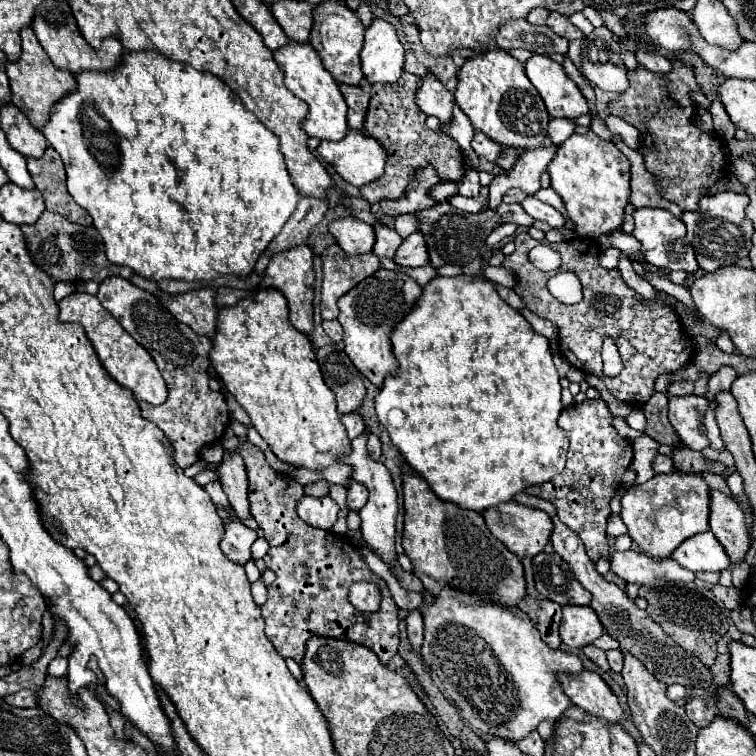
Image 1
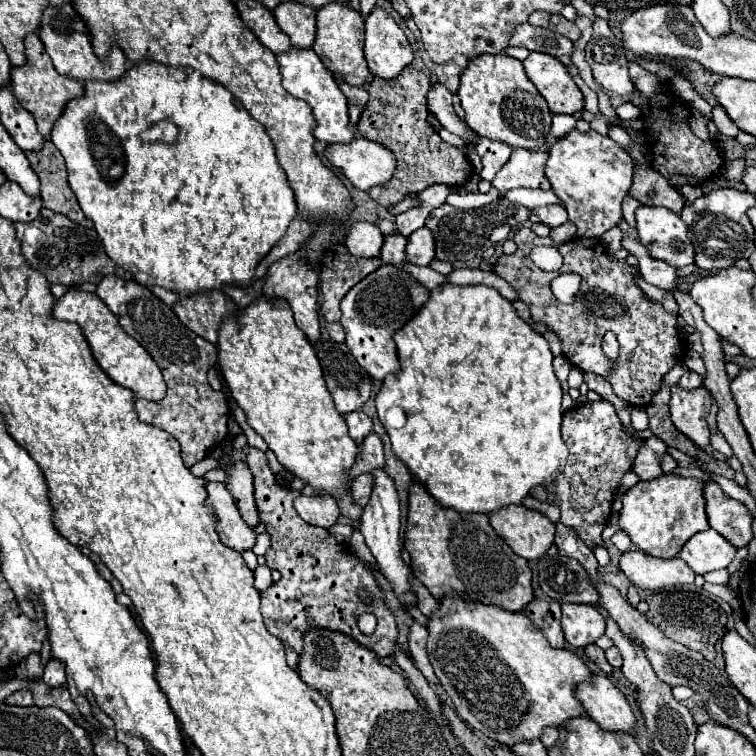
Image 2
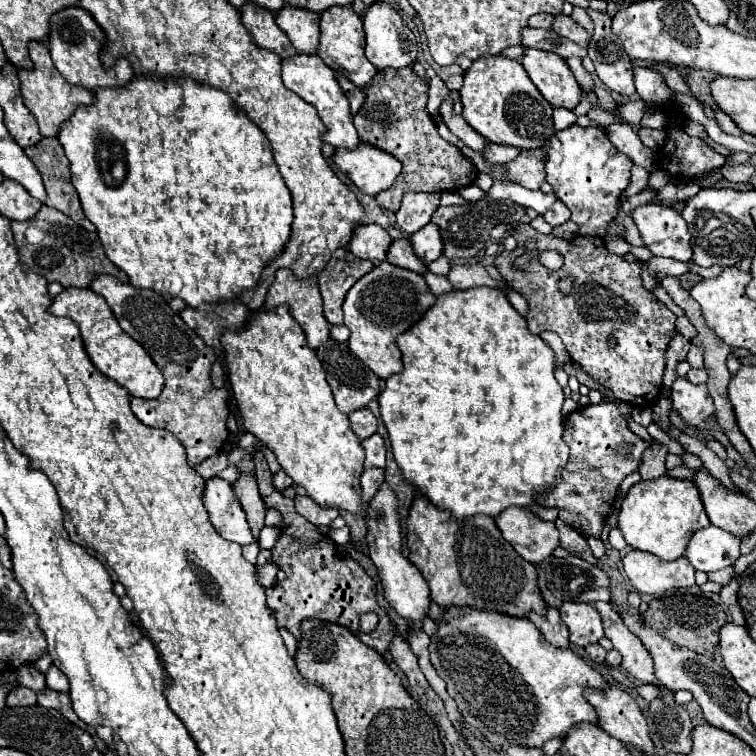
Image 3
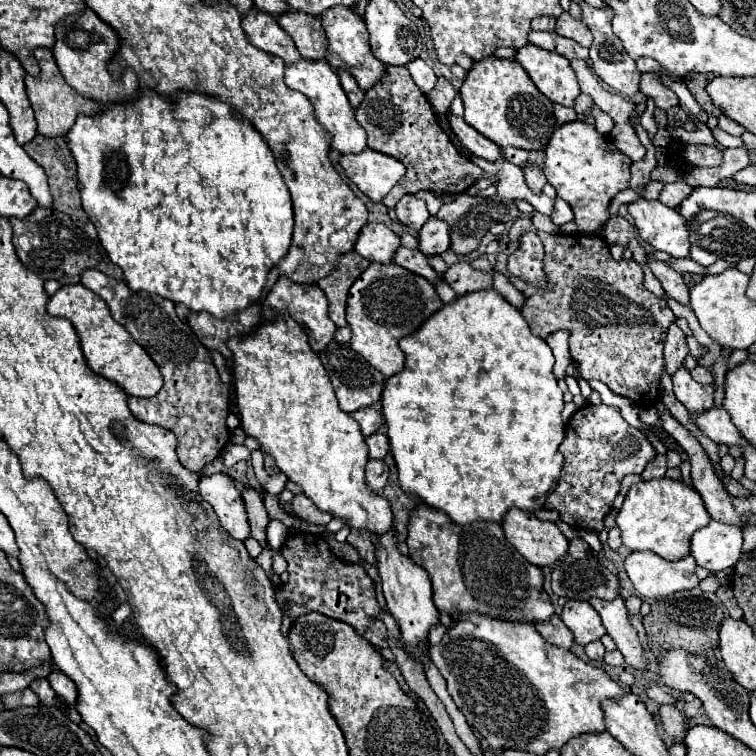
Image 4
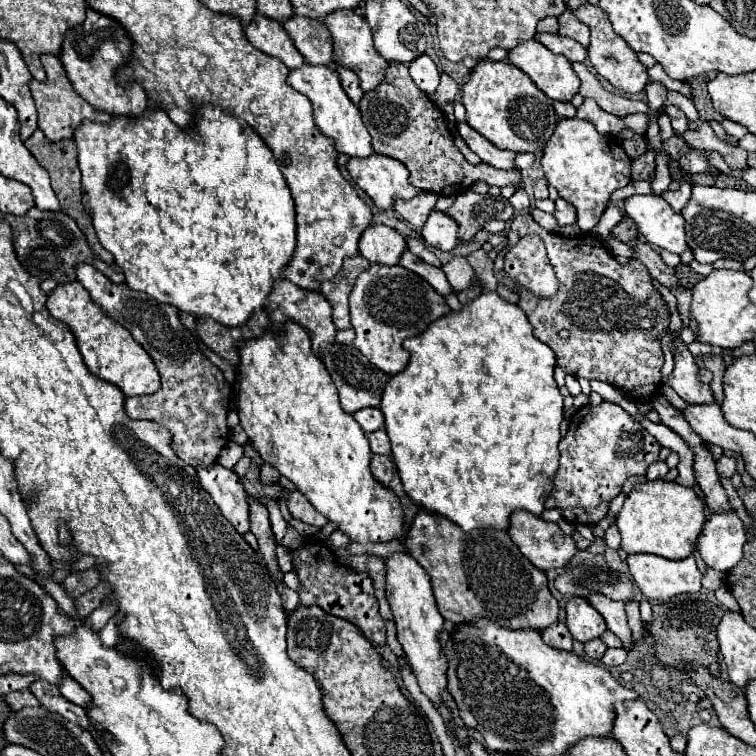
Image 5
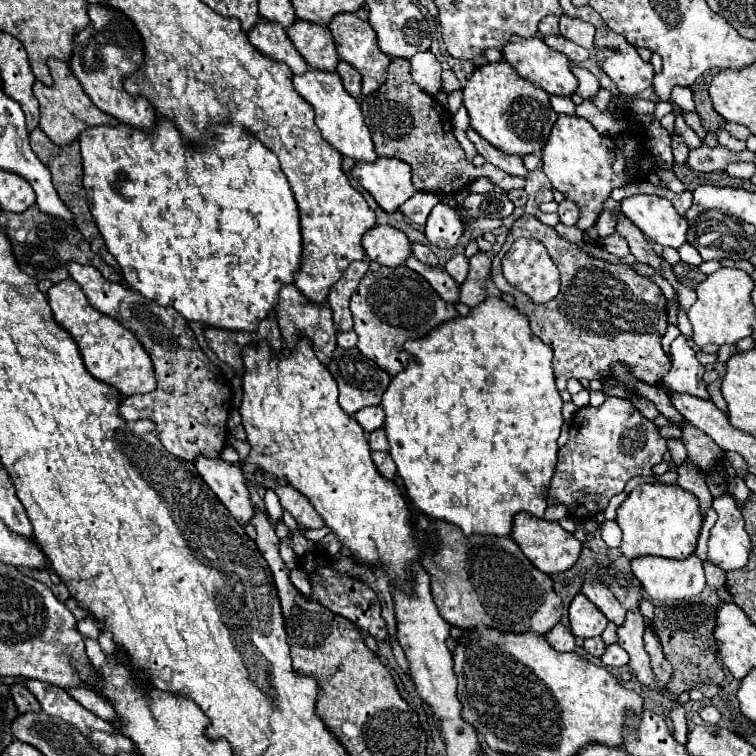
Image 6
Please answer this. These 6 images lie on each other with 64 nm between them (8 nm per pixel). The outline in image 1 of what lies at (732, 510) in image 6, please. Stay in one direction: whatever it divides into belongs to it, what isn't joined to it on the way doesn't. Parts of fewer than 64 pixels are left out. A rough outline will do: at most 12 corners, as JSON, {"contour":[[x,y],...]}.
{"contour":[[710,530],[684,540],[672,558],[692,572],[730,566]]}

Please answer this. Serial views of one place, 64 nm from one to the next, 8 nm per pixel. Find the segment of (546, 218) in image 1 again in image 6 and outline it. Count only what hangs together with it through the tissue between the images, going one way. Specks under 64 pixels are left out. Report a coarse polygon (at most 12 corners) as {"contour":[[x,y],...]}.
{"contour":[[562,200],[558,208],[560,222],[576,226],[578,204]]}

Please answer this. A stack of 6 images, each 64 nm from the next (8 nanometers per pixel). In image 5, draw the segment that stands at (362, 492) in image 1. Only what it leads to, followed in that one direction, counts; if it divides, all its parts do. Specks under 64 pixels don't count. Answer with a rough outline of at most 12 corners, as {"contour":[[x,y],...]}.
{"contour":[[376,456],[372,466],[374,478],[388,486],[394,468],[390,456]]}

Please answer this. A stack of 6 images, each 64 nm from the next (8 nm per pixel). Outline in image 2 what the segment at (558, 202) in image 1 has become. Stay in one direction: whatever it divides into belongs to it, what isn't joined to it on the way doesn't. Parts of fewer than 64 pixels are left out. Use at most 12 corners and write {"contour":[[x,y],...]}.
{"contour":[[514,188],[504,198],[530,210],[558,202],[550,190]]}

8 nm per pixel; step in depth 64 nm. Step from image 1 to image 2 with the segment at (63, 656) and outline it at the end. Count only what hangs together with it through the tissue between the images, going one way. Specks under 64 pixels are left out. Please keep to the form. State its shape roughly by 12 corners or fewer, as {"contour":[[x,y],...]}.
{"contour":[[50,660],[44,668],[42,680],[52,688],[66,684],[64,666]]}

